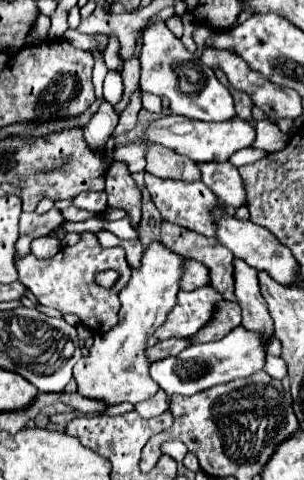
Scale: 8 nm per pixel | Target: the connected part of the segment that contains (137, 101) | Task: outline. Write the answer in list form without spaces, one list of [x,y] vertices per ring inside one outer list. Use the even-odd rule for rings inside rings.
[[[137,91],[137,93],[133,93],[133,97],[131,97],[131,101],[129,101],[127,109],[119,115],[119,123],[117,123],[117,127],[115,127],[113,135],[111,135],[113,139],[115,139],[115,137],[119,137],[119,135],[123,135],[123,133],[127,133],[129,129],[133,129],[133,127],[135,127],[139,109],[141,109],[141,97],[139,97],[139,91]]]

